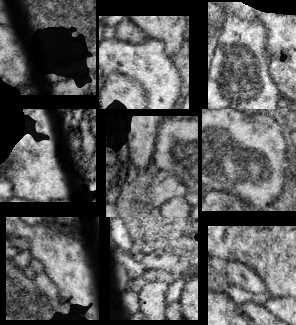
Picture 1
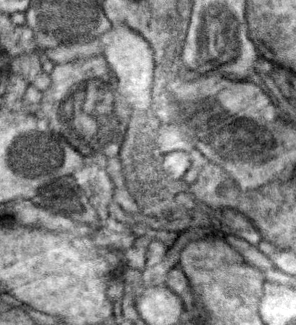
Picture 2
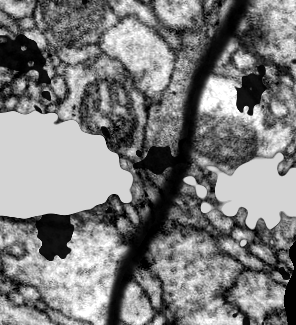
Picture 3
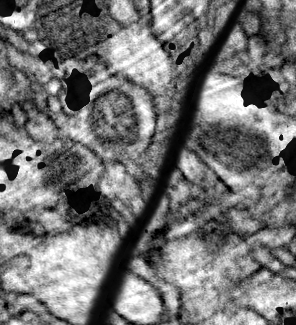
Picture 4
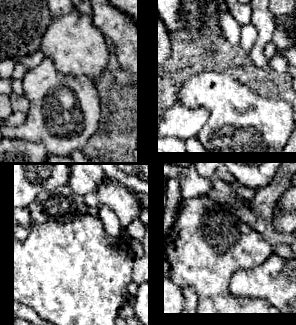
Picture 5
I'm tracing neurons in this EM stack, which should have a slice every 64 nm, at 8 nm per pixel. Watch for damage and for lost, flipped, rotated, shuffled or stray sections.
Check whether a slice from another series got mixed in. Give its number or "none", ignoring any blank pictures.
none

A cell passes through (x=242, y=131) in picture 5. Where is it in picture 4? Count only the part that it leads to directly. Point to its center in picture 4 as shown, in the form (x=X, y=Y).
(x=243, y=139)

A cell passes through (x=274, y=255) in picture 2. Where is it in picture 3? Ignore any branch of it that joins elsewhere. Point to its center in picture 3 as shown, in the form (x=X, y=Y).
(x=262, y=252)

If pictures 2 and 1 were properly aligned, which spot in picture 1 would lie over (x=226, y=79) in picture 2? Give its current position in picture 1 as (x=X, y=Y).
(x=239, y=110)

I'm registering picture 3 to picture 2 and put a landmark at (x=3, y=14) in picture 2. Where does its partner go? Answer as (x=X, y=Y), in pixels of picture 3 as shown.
(x=10, y=17)

